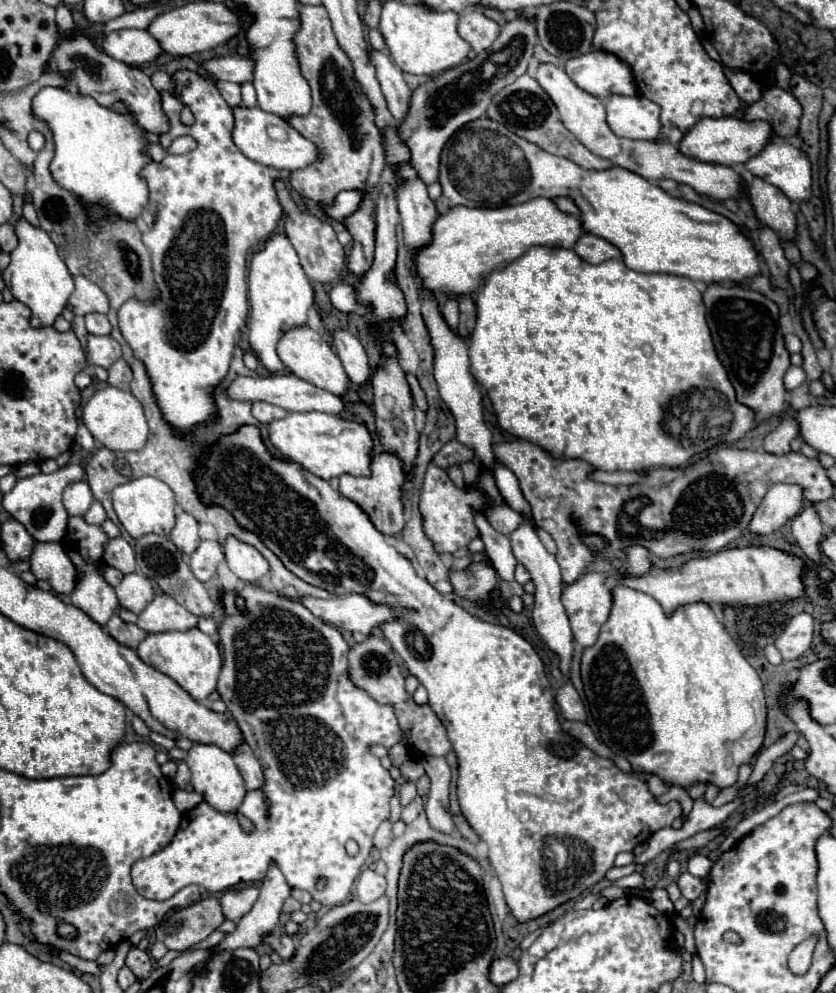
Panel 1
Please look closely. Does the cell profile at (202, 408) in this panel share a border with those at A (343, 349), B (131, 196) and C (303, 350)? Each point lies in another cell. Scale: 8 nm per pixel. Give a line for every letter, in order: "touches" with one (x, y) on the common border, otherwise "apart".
A: apart
B: touches (147, 187)
C: apart

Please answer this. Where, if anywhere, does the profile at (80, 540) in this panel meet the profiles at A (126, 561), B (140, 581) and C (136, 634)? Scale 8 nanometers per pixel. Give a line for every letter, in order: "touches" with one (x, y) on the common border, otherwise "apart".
A: touches (102, 550)
B: touches (116, 596)
C: touches (109, 619)

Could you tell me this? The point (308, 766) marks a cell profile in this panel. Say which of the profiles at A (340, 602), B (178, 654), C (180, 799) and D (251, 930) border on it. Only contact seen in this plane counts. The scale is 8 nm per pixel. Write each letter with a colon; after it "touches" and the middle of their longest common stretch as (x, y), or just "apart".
A: touches (315, 615)
B: touches (221, 664)
C: touches (193, 807)
D: touches (280, 871)

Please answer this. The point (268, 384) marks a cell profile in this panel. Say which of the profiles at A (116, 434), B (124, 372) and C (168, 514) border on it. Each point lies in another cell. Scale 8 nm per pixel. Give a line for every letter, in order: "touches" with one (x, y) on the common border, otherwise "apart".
A: apart
B: apart
C: apart

